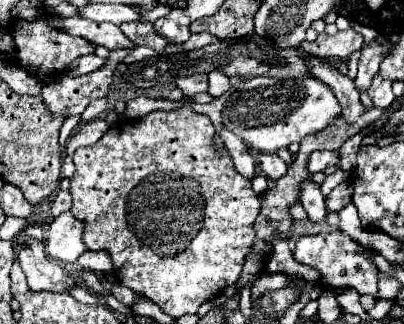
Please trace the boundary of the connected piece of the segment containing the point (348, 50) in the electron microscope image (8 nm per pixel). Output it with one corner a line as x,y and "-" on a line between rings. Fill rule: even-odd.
349,28
343,32
339,30
333,36
323,32
317,36
315,42
303,42
299,48
319,58
349,58
355,50
361,50
361,46
363,36
357,34
353,28

